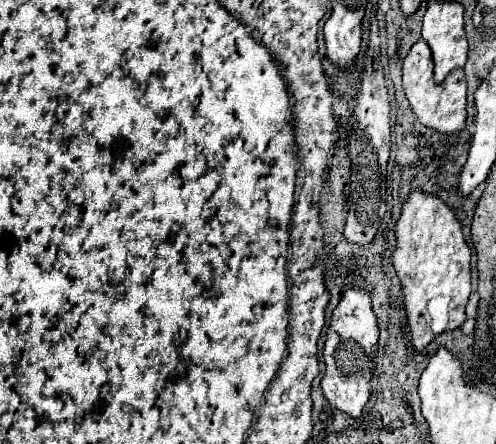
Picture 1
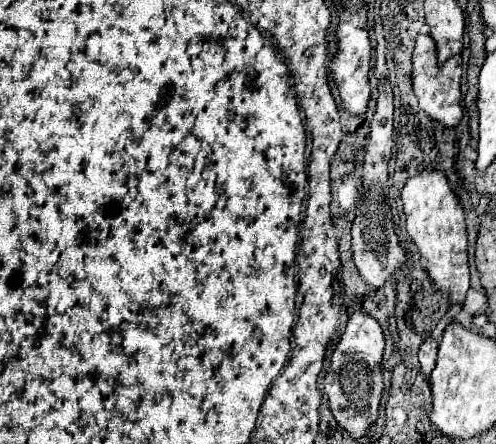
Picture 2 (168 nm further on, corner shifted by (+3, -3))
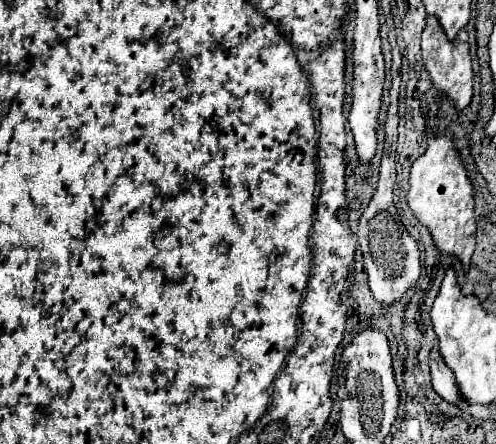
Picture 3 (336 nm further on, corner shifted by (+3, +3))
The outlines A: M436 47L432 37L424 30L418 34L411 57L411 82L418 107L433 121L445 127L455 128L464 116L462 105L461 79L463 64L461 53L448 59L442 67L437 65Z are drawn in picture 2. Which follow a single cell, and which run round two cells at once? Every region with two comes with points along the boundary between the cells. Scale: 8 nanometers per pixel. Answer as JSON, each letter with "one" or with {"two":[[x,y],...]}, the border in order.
{"A":"one"}

